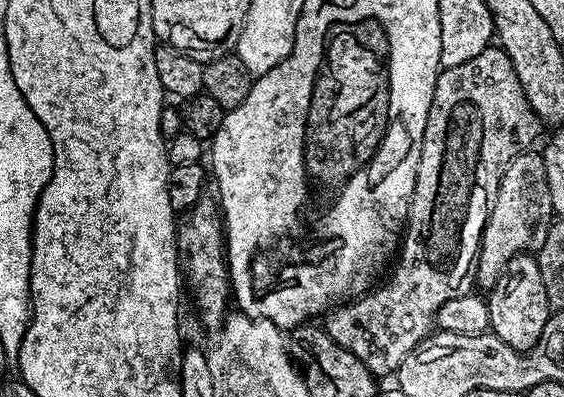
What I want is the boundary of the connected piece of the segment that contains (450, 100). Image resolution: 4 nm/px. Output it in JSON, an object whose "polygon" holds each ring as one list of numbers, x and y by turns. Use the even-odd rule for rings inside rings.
{"polygon":[[491,44,487,46,484,52,480,52,480,56,472,56,472,60,468,60,464,64,445,67,439,73,434,95,432,96,432,108,428,112,428,124,424,128,424,140,422,141,422,151,420,152,418,171,416,172,416,188,410,201,410,214,406,217,404,233,400,239,400,253,397,255,397,258,399,257,398,267,395,268,394,275,383,286,381,284,375,285,373,289,361,295,357,300,351,300,339,308,329,311,328,317,325,319,327,322,324,323,324,329,333,342,340,344,340,348,352,352,352,356,356,356,356,360,360,360,376,376,382,376,382,374,393,375,397,371,399,364,404,360,404,356,408,356,408,352,415,350,425,338,430,337,435,329,440,307,448,304,450,300,462,297,464,293,462,285,465,284,466,277,469,274,471,277,472,267,478,257,478,245,490,215,490,208,494,197,498,195,498,185,508,168,508,164,516,155,529,151,533,147,530,145,537,140,538,129,540,129,540,123,534,115,534,109,526,102,526,94,522,91,516,72,512,68,512,60,497,45]]}

